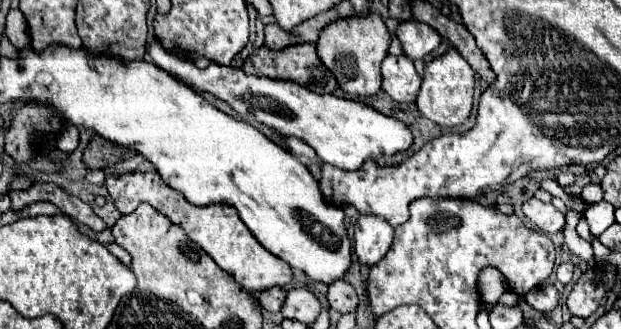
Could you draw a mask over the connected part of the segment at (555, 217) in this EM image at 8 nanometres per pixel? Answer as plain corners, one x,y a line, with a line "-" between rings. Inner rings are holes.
530,198
522,204
524,216
542,232
546,234
556,234
564,226
564,214
558,212
552,204
544,204
536,198

